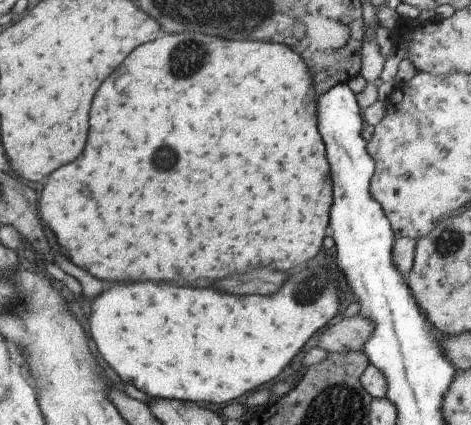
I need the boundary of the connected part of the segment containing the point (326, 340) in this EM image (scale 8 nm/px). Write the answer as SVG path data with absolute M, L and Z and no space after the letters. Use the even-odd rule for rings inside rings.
M362 315L344 317L321 333L316 346L324 348L330 354L362 351L374 331L375 324L371 318Z

